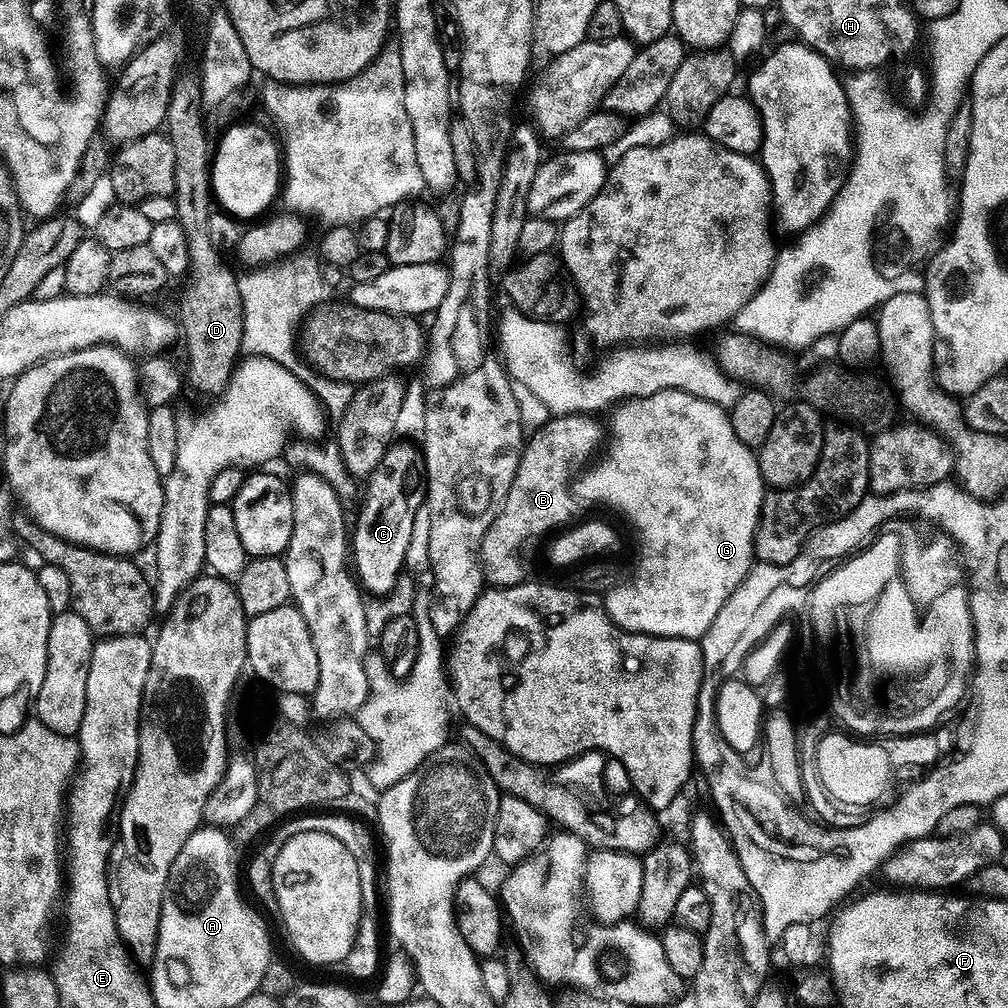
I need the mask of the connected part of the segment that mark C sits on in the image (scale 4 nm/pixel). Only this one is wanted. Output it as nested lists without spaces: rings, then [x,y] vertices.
[[[394,442],[386,450],[382,462],[378,462],[376,469],[366,478],[365,484],[368,485],[364,488],[364,501],[356,516],[356,526],[354,522],[350,532],[350,564],[361,589],[368,594],[373,592],[376,598],[387,597],[405,571],[406,550],[418,515],[416,491],[422,488],[417,464],[417,449],[415,452],[408,444]]]

